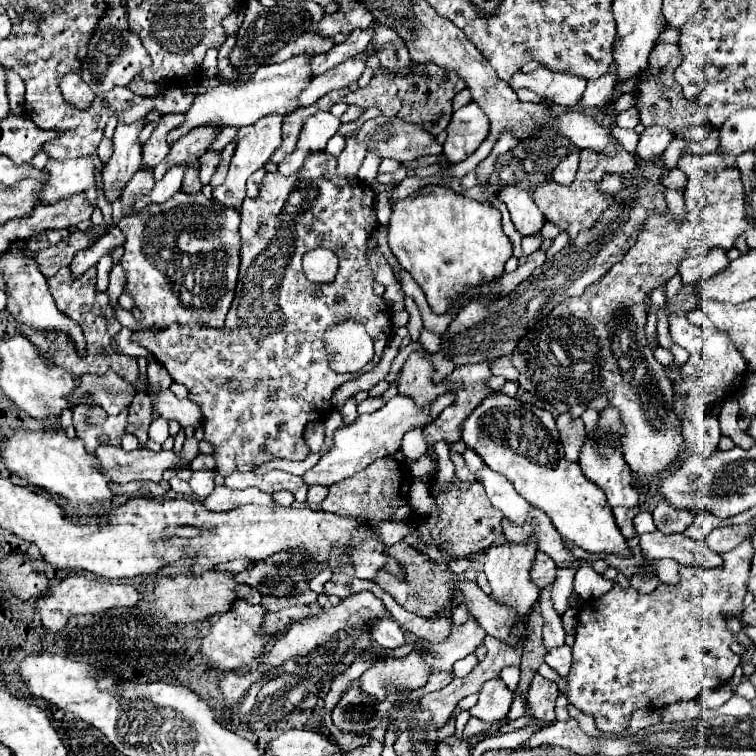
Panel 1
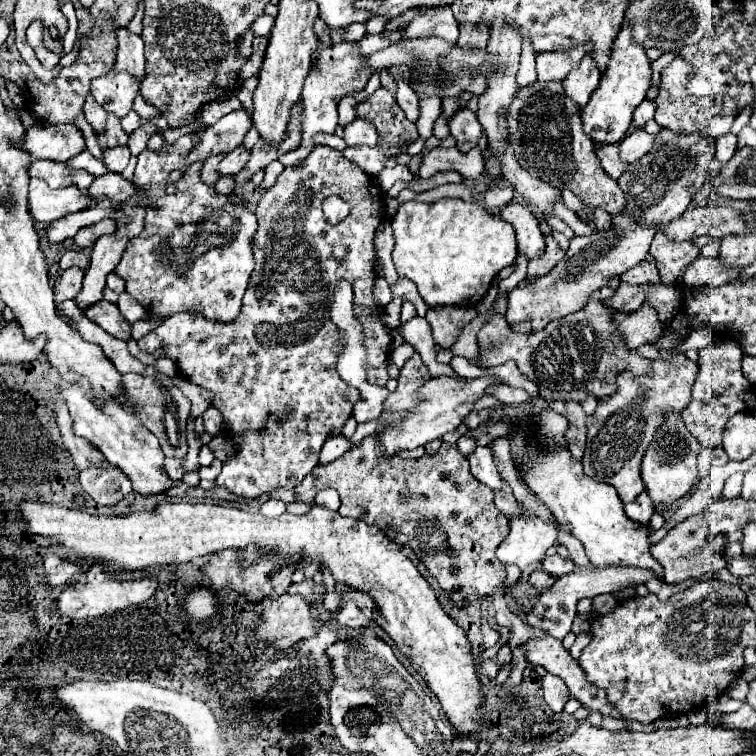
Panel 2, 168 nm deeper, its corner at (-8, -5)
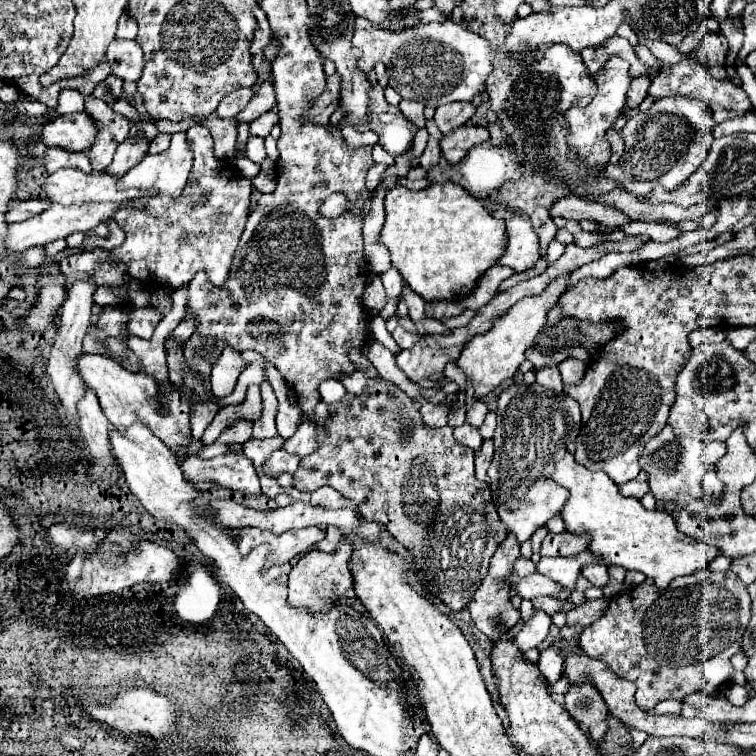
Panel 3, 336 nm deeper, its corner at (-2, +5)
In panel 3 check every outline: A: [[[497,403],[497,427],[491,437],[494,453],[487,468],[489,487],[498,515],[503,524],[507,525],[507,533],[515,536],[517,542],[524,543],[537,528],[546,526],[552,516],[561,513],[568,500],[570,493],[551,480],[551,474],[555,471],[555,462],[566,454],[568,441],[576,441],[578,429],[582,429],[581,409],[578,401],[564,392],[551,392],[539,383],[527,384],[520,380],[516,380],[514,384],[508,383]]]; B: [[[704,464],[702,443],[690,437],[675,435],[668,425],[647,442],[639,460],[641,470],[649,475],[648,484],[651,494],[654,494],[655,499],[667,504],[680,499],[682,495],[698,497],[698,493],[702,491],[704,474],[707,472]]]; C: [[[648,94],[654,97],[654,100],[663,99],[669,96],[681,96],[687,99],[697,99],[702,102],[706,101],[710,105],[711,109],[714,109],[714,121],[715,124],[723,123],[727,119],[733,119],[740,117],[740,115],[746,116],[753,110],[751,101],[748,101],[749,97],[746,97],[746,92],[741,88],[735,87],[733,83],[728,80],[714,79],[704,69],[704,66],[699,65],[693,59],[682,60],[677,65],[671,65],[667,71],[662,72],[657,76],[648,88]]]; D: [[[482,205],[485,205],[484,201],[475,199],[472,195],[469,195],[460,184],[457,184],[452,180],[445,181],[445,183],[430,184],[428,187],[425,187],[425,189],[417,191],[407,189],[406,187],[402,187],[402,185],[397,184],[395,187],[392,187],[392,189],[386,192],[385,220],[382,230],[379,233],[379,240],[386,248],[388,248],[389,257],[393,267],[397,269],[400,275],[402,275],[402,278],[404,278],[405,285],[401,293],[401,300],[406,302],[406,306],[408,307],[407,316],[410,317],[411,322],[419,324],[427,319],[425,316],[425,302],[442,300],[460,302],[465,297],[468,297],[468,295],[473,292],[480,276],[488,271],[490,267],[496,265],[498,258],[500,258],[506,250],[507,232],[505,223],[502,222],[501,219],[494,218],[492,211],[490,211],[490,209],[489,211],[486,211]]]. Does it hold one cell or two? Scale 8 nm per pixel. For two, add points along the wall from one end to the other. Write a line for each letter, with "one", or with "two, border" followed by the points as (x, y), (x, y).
A: one
B: one
C: one
D: two, border (405, 284), (415, 292), (425, 301)

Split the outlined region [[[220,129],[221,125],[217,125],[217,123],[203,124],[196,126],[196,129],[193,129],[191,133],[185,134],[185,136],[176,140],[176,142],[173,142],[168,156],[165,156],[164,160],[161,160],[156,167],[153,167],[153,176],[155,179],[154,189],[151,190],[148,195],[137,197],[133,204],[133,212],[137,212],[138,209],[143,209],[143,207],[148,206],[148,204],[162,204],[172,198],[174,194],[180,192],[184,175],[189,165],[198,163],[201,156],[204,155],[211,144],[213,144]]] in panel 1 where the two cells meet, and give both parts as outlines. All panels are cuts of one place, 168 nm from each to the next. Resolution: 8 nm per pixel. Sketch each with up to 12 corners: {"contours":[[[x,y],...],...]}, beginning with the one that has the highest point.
{"contours":[[[217,123],[196,126],[172,143],[153,167],[155,181],[172,166],[198,163],[220,132]],[[174,165],[155,181],[148,195],[137,197],[133,212],[162,204],[180,192],[188,167]]]}

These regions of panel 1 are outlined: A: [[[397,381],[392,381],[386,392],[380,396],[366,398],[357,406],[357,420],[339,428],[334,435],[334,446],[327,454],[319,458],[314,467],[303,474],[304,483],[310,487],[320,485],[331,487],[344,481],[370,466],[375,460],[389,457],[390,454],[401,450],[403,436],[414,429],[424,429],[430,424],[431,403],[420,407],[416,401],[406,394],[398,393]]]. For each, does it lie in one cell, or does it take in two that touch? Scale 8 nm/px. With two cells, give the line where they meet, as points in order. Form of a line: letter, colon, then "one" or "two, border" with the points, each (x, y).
A: two, border (398, 393), (375, 411), (359, 415)

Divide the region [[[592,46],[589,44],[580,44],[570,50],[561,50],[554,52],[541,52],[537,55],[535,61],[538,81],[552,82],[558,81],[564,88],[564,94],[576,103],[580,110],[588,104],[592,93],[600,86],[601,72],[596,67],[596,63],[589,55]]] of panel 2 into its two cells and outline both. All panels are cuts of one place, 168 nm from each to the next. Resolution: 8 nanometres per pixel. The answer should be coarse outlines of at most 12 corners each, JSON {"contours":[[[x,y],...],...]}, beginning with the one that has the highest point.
{"contours":[[[591,48],[539,53],[537,80],[560,82]],[[589,54],[560,83],[580,110],[600,86]]]}

